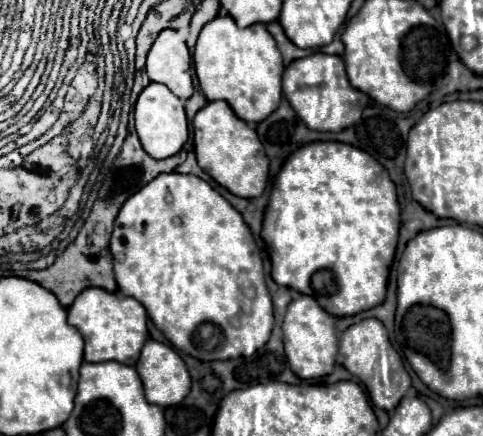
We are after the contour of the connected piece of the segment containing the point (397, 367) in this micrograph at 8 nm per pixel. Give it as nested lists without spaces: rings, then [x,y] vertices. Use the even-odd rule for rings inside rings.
[[[364,319],[340,335],[337,362],[362,381],[374,407],[392,411],[410,387],[402,357],[392,349],[388,331],[378,319]]]

